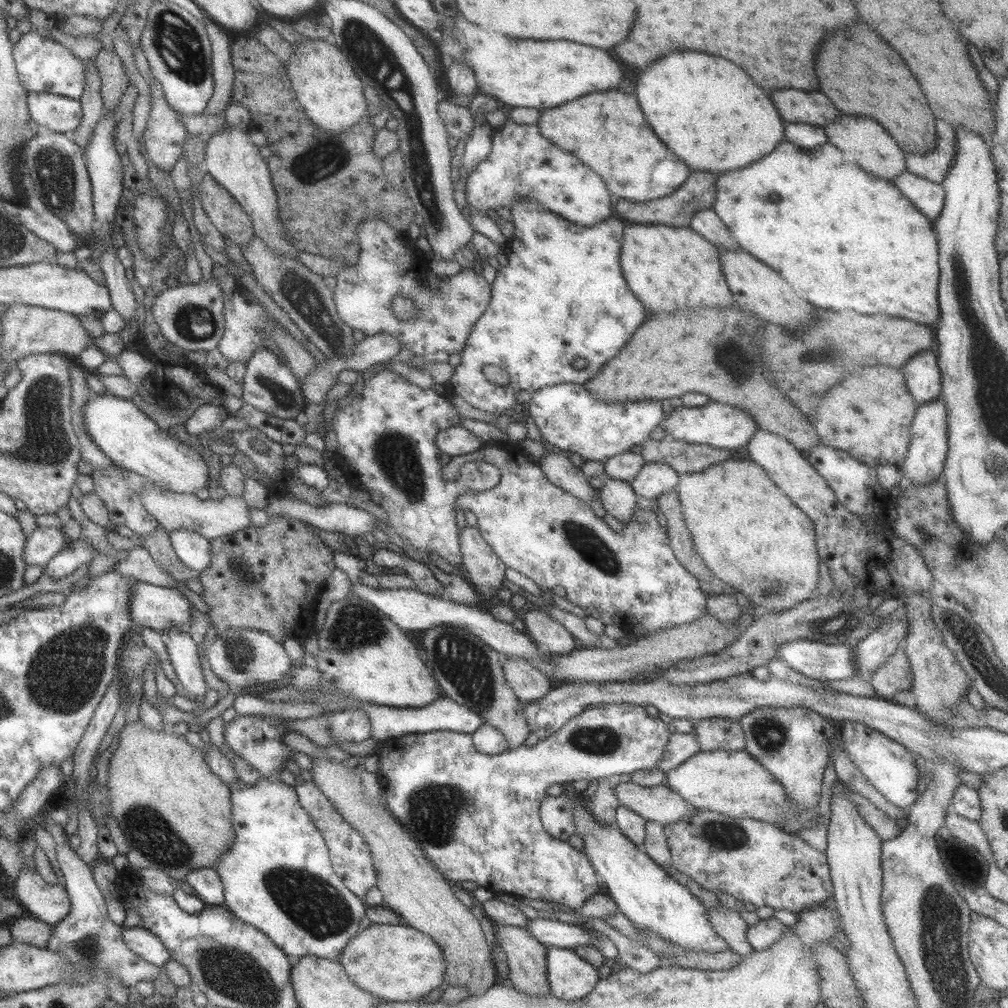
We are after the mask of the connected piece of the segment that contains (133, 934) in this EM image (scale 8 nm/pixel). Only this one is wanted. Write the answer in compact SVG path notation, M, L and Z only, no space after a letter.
M138 926L124 928L122 931L122 938L126 946L146 962L162 967L171 959L170 952L164 947L164 944L148 929Z

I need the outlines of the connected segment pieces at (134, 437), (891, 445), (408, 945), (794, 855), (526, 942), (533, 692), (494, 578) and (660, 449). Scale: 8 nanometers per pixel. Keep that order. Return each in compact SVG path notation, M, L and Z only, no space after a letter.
M95 394L84 408L84 429L90 435L96 448L106 454L108 460L118 467L126 468L141 477L150 480L152 485L164 484L167 490L177 493L194 493L208 485L208 467L201 456L193 448L182 441L171 438L166 430L159 426L131 402L108 394Z
M867 366L862 372L846 376L846 380L836 386L836 392L830 390L824 398L816 415L809 418L822 445L846 451L874 469L880 465L901 466L906 461L911 425L919 406L910 395L900 368Z
M372 923L348 942L338 962L358 988L381 1000L406 1002L427 999L431 990L446 984L446 961L440 946L430 936L404 923Z
M698 809L687 819L665 824L665 835L671 854L671 866L692 878L700 887L712 893L726 893L758 907L771 907L798 914L824 906L832 896L833 883L825 851L818 851L794 834L756 819L734 818L721 812Z
M493 923L498 945L507 956L509 973L507 983L528 996L546 996L551 994L547 977L546 946L534 939L534 935L525 927L516 927Z
M510 657L502 666L506 682L524 705L544 698L552 690L552 678L530 661Z
M466 525L460 533L460 551L462 570L466 578L476 587L484 600L496 596L502 587L507 566L503 560L484 541L478 528Z
M665 438L662 441L646 440L642 445L641 456L645 463L667 463L681 476L687 473L702 472L722 460L730 459L726 449L710 447L708 444L689 444Z

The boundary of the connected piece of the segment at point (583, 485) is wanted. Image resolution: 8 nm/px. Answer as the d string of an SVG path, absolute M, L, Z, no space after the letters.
M547 453L538 463L547 480L550 480L552 484L558 485L572 496L590 504L597 488L588 482L580 468L573 466L570 458L560 454Z

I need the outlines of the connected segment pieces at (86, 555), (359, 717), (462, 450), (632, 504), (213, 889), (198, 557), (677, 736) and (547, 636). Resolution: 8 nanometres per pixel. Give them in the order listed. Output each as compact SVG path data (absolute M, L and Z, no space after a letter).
M82 539L70 541L68 546L44 567L44 573L53 579L68 576L77 568L90 563L96 554L91 546L82 544Z
M344 709L325 714L330 721L330 733L334 742L341 741L339 746L346 742L362 742L373 738L370 717L362 709Z
M460 425L446 428L436 434L436 447L439 452L452 456L462 456L484 446L483 441Z
M606 477L605 485L600 488L600 498L606 512L621 523L629 522L637 509L638 495L630 482Z
M214 867L194 868L184 882L190 884L194 894L198 895L205 904L222 906L225 903L224 885Z
M182 529L172 531L170 540L178 558L191 570L201 573L210 566L212 544L206 537Z
M674 732L670 735L669 743L666 745L665 754L661 758L658 770L668 772L688 758L700 751L700 743L694 732Z
M542 609L526 612L523 622L524 631L544 652L568 654L580 648L573 634Z

